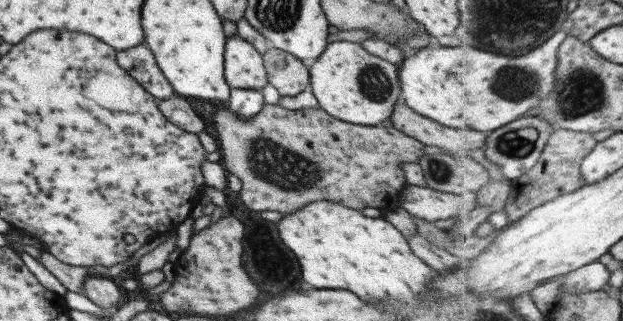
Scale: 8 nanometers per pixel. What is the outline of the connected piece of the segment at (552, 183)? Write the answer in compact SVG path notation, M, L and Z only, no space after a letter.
M567 129L555 130L543 150L542 157L533 169L521 177L521 181L529 181L529 185L537 183L541 187L555 187L561 193L577 191L587 184L582 174L582 162L597 145L598 142L592 134Z

